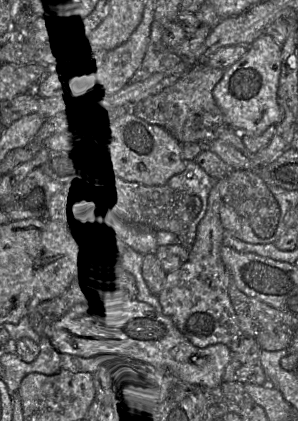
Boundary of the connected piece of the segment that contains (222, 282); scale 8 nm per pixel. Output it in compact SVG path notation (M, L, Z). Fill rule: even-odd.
M215 180L209 193L206 213L197 226L195 240L189 249L188 259L175 270L166 272L163 287L157 295L162 313L171 318L177 329L198 348L217 343L229 345L240 333L228 294L231 275L220 253L225 236L220 219L222 204L219 180Z

